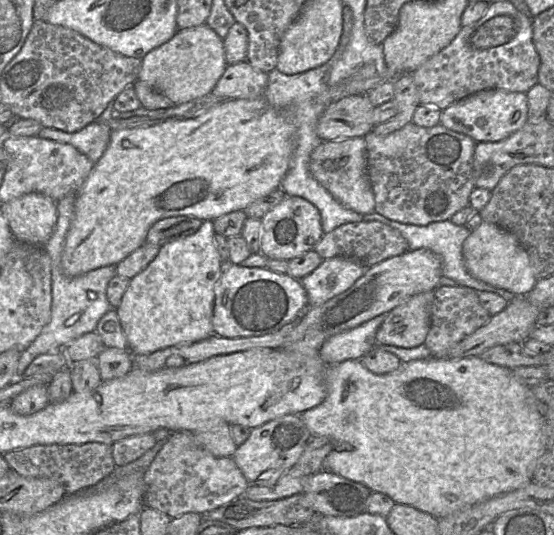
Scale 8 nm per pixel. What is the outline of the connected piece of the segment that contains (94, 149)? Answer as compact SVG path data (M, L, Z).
M96 120L75 132L43 127L38 136L70 144L96 163L109 145L111 132L106 122Z

